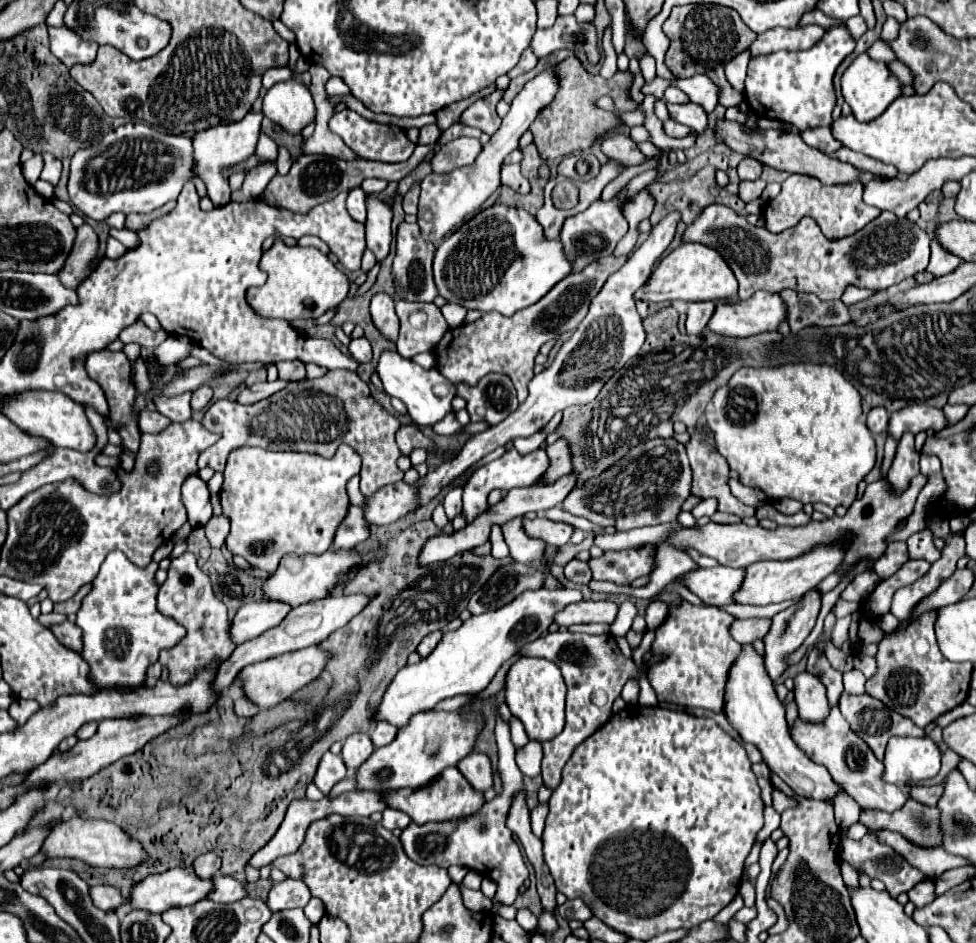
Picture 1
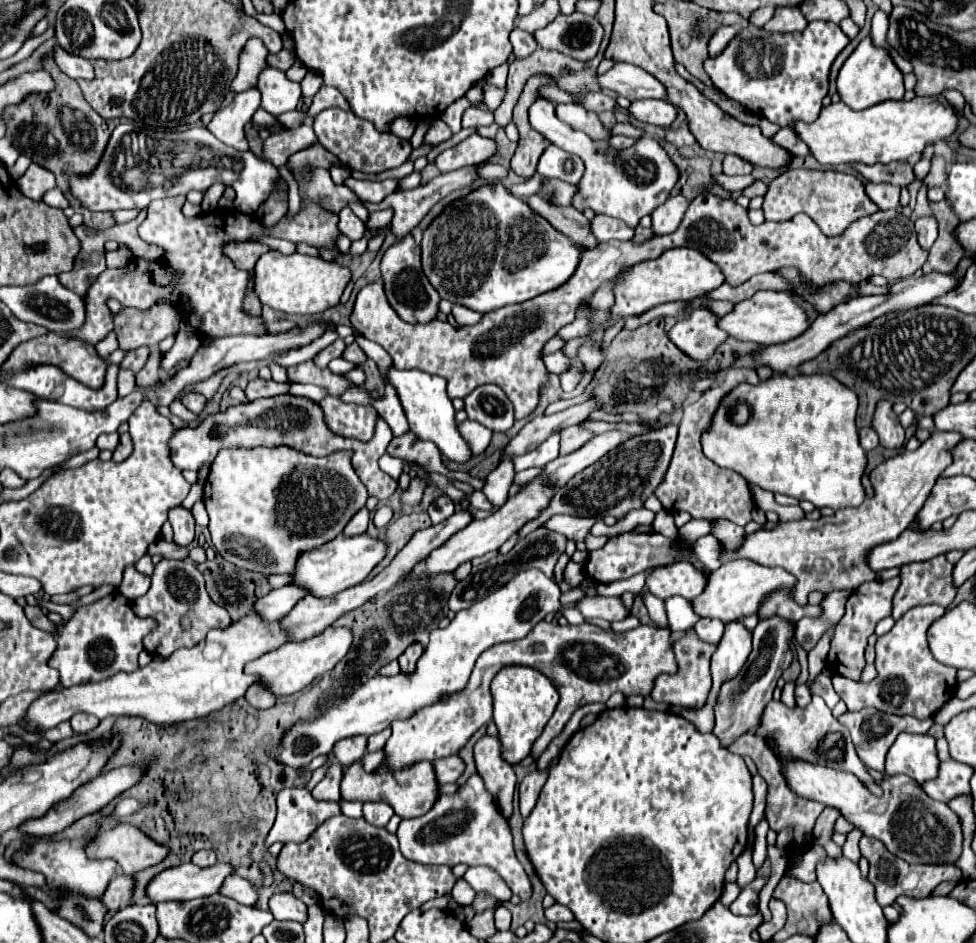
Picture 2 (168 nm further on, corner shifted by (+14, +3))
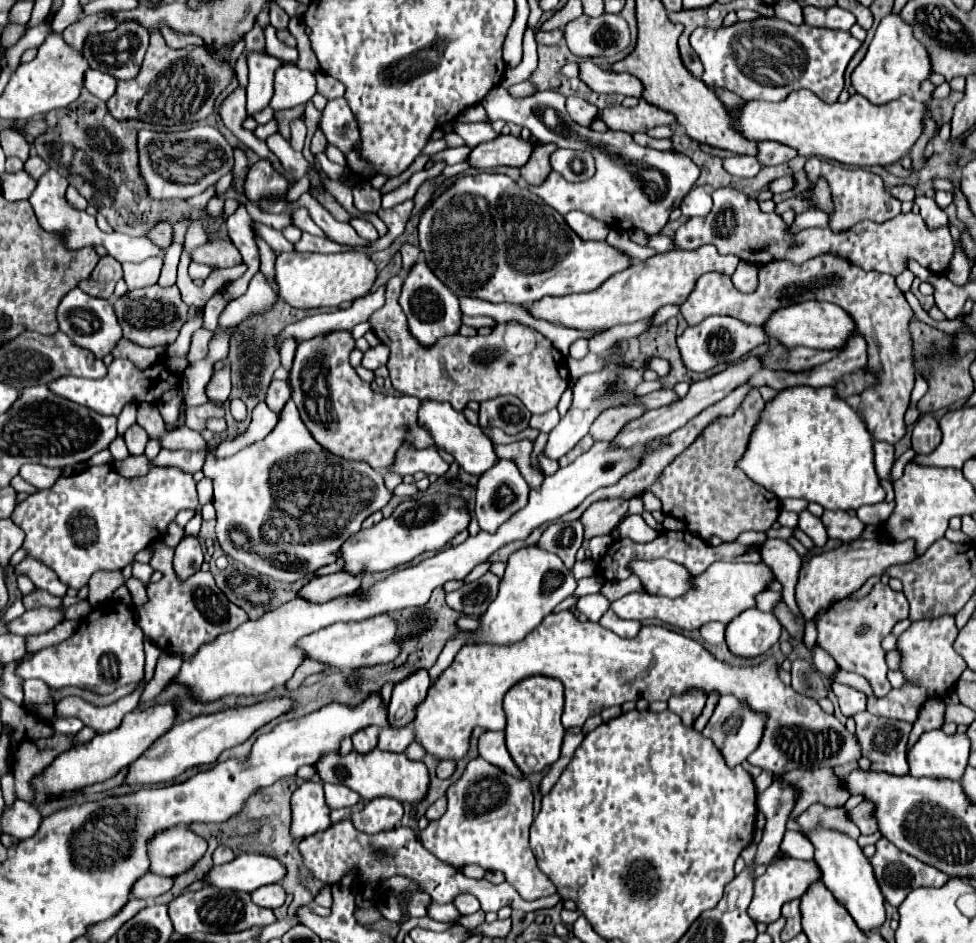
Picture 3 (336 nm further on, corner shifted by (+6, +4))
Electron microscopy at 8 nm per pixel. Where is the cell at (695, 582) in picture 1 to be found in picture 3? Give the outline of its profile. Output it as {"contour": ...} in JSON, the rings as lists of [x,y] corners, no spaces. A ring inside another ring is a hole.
{"contour":[[[635,560],[631,564],[631,570],[633,570],[633,574],[637,574],[641,578],[645,590],[651,594],[675,598],[675,596],[685,594],[693,586],[691,572],[677,562]]]}

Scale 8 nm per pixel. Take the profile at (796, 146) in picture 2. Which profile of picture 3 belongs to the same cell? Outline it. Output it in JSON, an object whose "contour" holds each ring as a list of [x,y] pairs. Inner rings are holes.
{"contour":[[[765,140],[759,144],[759,154],[757,160],[763,166],[775,166],[775,164],[783,164],[789,162],[791,158],[797,156],[795,148],[789,148],[785,144],[777,144],[775,140]]]}

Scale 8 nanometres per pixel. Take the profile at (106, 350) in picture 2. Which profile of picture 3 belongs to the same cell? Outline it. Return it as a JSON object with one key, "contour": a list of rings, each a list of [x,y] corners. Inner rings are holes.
{"contour":[[[73,288],[61,298],[61,304],[57,306],[57,322],[63,334],[67,334],[77,346],[89,348],[97,358],[107,356],[121,340],[121,326],[117,322],[113,306],[103,298],[93,298],[81,292],[79,288]]]}

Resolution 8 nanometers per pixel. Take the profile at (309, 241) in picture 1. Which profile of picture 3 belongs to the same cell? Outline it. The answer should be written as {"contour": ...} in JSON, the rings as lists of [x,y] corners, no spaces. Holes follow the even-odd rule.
{"contour":[[[257,222],[257,224],[255,224],[255,234],[261,236],[277,254],[279,254],[279,252],[293,252],[293,250],[295,250],[293,244],[283,238],[281,230],[275,230],[275,228],[271,228],[271,226],[265,226],[265,224]]]}

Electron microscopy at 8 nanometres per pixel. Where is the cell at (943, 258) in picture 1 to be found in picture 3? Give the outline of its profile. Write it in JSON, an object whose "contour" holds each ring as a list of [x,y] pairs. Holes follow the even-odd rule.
{"contour":[[[921,196],[915,200],[921,208],[921,218],[925,220],[925,224],[929,228],[943,228],[947,226],[947,214],[937,206],[937,202],[933,198],[927,198],[927,196]]]}

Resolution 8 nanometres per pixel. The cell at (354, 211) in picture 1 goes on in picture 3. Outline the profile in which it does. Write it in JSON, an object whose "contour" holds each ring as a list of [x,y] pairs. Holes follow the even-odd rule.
{"contour":[[[353,218],[349,224],[355,228],[355,232],[357,232],[357,234],[359,234],[363,240],[369,240],[369,242],[373,242],[373,240],[377,240],[377,238],[379,238],[379,234],[377,234],[375,226],[373,226],[371,222],[367,222],[367,220]]]}

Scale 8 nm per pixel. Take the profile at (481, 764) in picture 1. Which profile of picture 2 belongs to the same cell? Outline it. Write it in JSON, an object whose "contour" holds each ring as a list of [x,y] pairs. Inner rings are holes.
{"contour":[[[451,755],[451,757],[443,757],[443,759],[433,761],[433,769],[435,769],[435,777],[437,777],[439,785],[455,783],[459,779],[459,775],[463,773],[465,763],[457,755]]]}

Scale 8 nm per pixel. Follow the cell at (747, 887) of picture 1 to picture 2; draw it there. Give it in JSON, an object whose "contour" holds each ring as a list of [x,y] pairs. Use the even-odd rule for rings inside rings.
{"contour":[[[747,847],[745,853],[737,859],[737,865],[739,865],[737,883],[739,883],[741,887],[745,887],[745,885],[747,885],[749,881],[753,881],[755,875],[757,875],[757,869],[755,869],[755,865],[753,865],[753,861],[751,861],[751,855],[753,855],[753,851]]]}

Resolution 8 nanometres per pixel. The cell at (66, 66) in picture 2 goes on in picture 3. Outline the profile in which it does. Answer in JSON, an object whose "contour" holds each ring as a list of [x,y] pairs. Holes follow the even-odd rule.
{"contour":[[[89,68],[89,70],[85,72],[83,84],[85,84],[85,88],[87,88],[93,96],[97,96],[97,98],[101,98],[101,100],[107,100],[107,98],[111,98],[113,92],[115,92],[117,80],[113,80],[113,76],[107,76],[107,74],[103,74],[103,72],[97,72],[97,70]]]}

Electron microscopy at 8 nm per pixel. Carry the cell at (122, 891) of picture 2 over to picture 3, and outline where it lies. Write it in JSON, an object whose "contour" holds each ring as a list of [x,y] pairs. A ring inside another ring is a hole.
{"contour":[[[147,872],[145,876],[141,876],[141,880],[137,880],[137,884],[133,884],[133,898],[151,900],[151,898],[167,892],[171,888],[171,884],[173,884],[171,878]]]}

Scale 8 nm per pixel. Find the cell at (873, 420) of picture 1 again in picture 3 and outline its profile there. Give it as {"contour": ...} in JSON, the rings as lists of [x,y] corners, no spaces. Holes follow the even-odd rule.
{"contour":[[[875,440],[873,448],[875,448],[875,468],[879,478],[889,478],[889,472],[893,466],[893,446],[887,442]]]}

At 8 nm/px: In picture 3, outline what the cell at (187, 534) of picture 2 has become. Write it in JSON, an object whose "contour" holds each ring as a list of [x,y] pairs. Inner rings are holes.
{"contour":[[[183,536],[179,546],[175,548],[175,572],[181,578],[189,578],[193,572],[197,572],[203,564],[203,550],[199,546],[197,536]]]}

